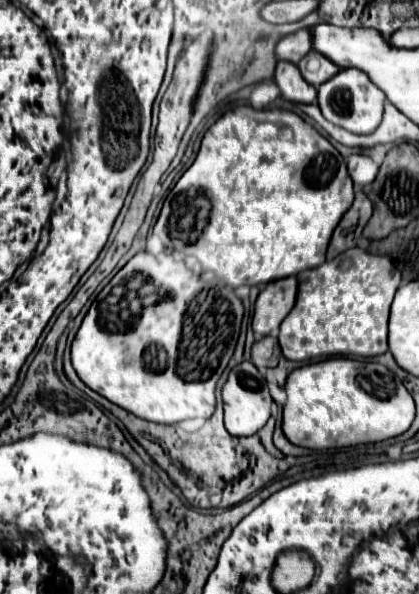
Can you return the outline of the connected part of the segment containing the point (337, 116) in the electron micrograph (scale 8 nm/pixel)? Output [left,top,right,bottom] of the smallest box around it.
[319,69,387,133]

